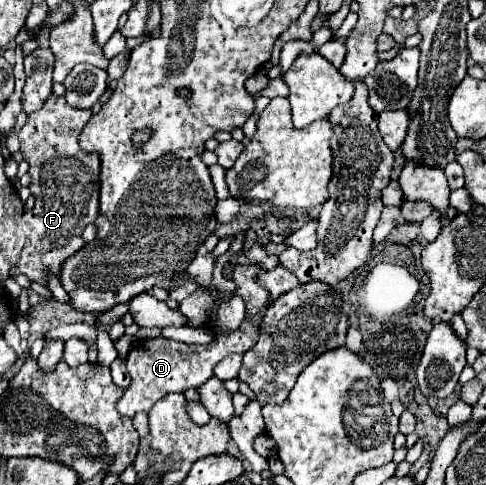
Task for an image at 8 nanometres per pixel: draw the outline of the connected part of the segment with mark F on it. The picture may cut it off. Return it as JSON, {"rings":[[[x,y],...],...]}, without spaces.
{"rings":[[[51,96],[41,110],[29,114],[19,132],[21,154],[29,162],[29,190],[35,196],[33,210],[23,214],[27,242],[19,272],[41,286],[47,286],[49,274],[59,276],[61,262],[85,246],[83,228],[99,214],[99,156],[87,154],[79,146],[79,134],[91,116],[91,110],[77,110],[65,104],[63,96]]]}

